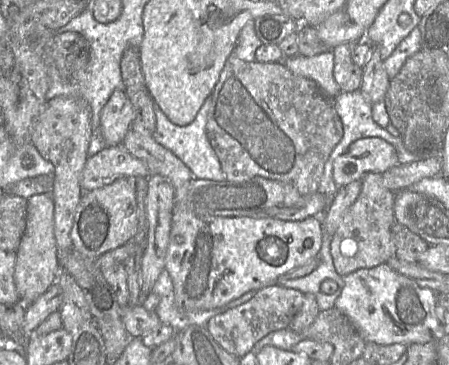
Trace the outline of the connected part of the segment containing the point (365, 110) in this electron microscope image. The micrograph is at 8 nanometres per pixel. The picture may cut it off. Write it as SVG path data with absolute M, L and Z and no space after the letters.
M359 89L352 92L341 92L334 99L334 105L335 110L342 123L343 136L339 143L334 147L334 149L330 153L324 165L323 174L321 176L317 192L321 193L329 199L332 198L332 196L338 189L338 186L335 184L332 178L334 160L338 156L346 152L351 143L361 138L377 137L392 144L396 149L398 155L398 163L400 164L409 164L417 161L416 157L405 149L402 140L398 136L395 136L386 130L386 127L390 123L390 121L383 101L372 104Z

